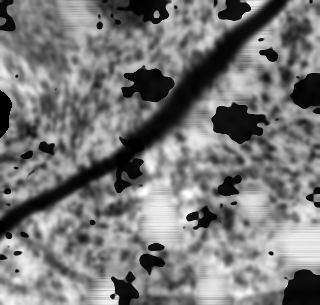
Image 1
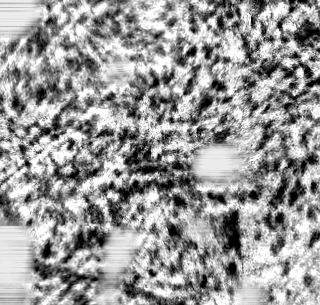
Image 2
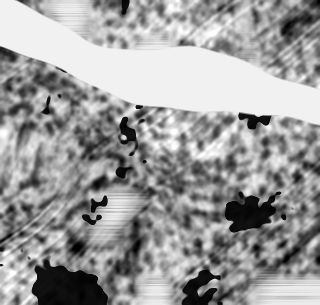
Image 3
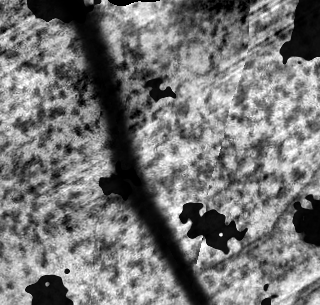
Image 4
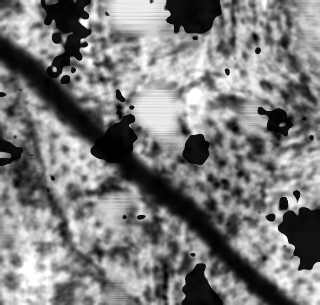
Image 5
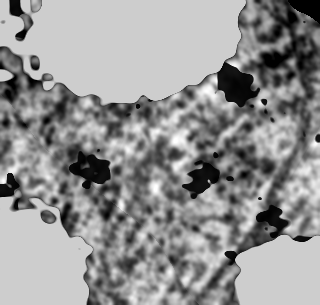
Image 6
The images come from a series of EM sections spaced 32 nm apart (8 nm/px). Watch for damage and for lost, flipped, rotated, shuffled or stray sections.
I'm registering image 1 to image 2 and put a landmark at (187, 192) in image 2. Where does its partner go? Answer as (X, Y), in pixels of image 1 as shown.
(179, 191)

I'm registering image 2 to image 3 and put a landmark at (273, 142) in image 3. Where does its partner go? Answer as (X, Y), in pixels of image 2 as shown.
(45, 130)

